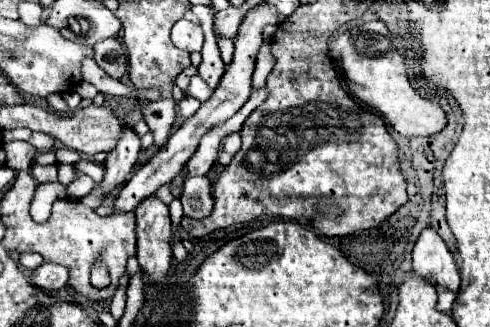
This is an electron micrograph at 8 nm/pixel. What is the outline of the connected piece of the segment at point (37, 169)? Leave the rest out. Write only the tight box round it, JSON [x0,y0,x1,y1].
[31,164,57,184]

